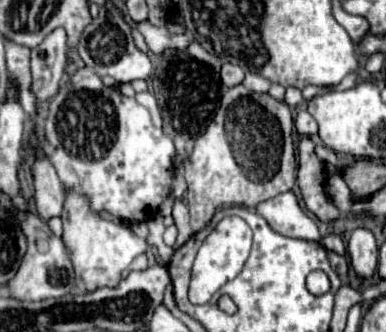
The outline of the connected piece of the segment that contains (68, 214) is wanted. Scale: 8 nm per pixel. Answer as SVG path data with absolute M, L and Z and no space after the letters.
M65 189L65 215L63 219L63 239L71 251L75 267L75 285L79 291L89 293L97 287L115 287L121 281L121 273L131 265L131 261L147 253L149 243L137 237L127 225L103 219L101 213L89 207L89 197L77 191Z

